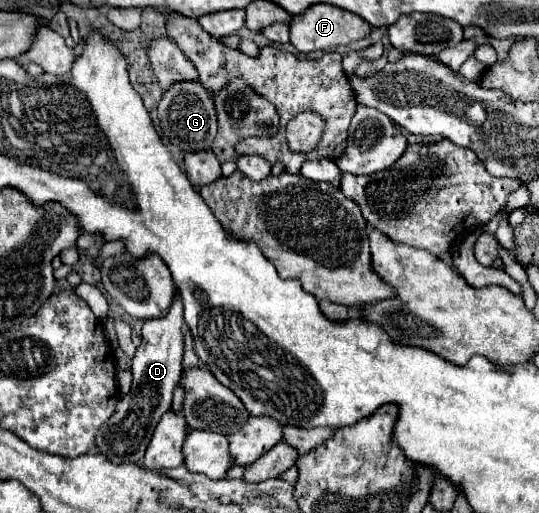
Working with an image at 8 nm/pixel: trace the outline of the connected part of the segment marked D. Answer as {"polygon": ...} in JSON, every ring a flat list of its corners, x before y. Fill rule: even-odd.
{"polygon":[[176,294,176,300,172,300,172,308,168,310,168,316,146,320,142,326,142,344,136,348,134,360,132,360,132,388,128,396,122,396,116,404,116,412,98,430,96,444,100,452,116,462,140,462,146,446,152,438,152,432,156,424,160,422,162,414,166,414,172,406,172,392,182,376,182,348,184,348,184,334,182,334,182,300,180,294]]}

